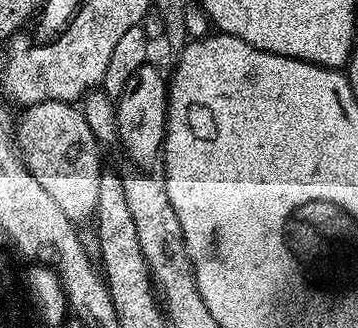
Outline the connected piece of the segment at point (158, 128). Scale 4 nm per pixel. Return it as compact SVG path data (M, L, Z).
M142 68L123 84L123 92L116 98L115 105L117 108L117 142L119 146L125 149L125 154L134 162L134 167L149 168L153 161L158 161L165 145L165 111L167 109L167 82L157 70Z

